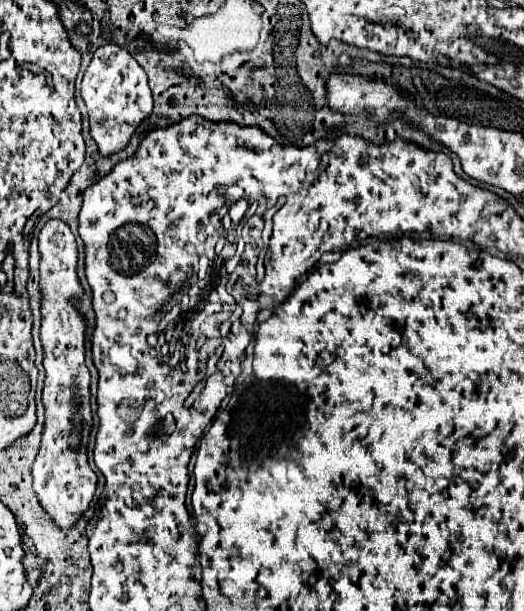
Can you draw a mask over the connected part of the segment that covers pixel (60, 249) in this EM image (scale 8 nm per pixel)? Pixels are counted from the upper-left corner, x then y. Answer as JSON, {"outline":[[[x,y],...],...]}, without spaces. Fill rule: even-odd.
{"outline":[[[50,219],[42,231],[40,231],[40,339],[44,347],[44,389],[42,389],[42,403],[46,409],[46,421],[44,421],[44,433],[42,433],[42,445],[38,451],[38,457],[32,465],[32,477],[34,477],[34,493],[40,501],[40,489],[46,493],[48,501],[40,501],[44,511],[50,515],[54,525],[58,529],[72,529],[74,523],[88,511],[94,491],[98,485],[96,473],[88,465],[87,446],[92,427],[92,411],[90,411],[90,373],[84,365],[84,333],[86,333],[86,319],[80,313],[78,305],[72,303],[72,299],[80,299],[84,295],[84,289],[80,285],[80,279],[76,275],[76,263],[78,263],[78,245],[74,241],[74,235],[70,227],[64,221]],[[80,397],[80,415],[84,419],[84,431],[78,451],[68,449],[68,439],[72,433],[72,399]]]}

